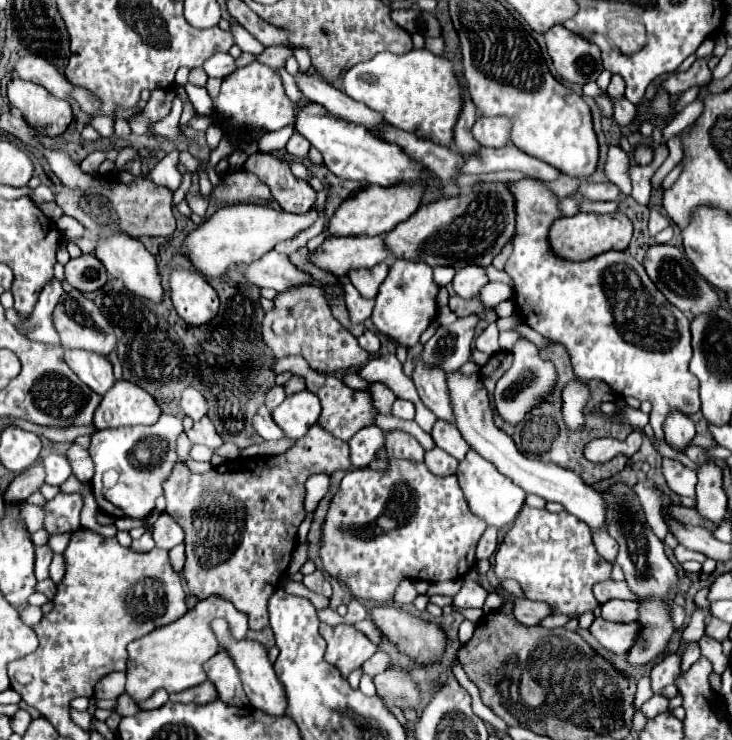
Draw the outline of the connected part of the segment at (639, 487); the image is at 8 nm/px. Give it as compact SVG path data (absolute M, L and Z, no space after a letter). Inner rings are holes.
M647 478L647 480L641 480L639 484L635 484L633 488L641 500L641 506L643 506L643 512L645 512L645 518L647 518L651 530L655 532L655 536L659 540L663 540L667 534L667 524L659 514L659 492L655 490L655 482Z

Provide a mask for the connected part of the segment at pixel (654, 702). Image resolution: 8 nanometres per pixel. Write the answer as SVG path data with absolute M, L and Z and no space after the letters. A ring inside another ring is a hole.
M651 696L643 706L641 706L641 712L645 714L645 718L655 718L657 714L665 712L669 706L669 700L663 698L663 696Z

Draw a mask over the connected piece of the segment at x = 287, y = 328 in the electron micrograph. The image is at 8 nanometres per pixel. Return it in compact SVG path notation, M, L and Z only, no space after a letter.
M301 286L275 298L275 310L267 312L263 320L263 342L271 348L273 358L279 360L289 354L303 356L321 374L355 370L369 360L357 338L335 320L325 296L311 286Z

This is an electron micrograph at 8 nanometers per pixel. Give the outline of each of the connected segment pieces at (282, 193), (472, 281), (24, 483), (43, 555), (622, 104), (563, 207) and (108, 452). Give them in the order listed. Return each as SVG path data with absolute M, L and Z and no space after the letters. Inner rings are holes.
M251 154L245 170L257 174L269 188L279 206L291 214L309 212L315 204L315 190L301 178L293 176L287 162L273 154Z
M465 266L465 268L461 268L461 270L455 272L455 278L453 278L451 284L453 284L457 296L469 300L469 298L473 298L487 282L489 282L489 278L487 278L483 266Z
M37 462L33 466L29 466L25 472L21 472L19 476L15 476L15 480L9 484L9 488L5 492L5 502L25 500L33 492L37 492L43 482L45 482L45 470L43 470L43 464Z
M49 544L37 546L37 550L35 550L35 576L37 576L37 580L49 578L51 558L53 558L53 550L49 548Z
M609 96L609 100L613 104L613 114L615 114L619 126L627 126L627 124L631 124L635 120L637 110L635 110L635 106L627 98L611 98Z
M577 194L577 198L563 198L559 200L559 210L561 216L573 216L579 212L579 200L583 200L581 194Z
M161 414L161 418L151 426L97 430L91 436L89 454L95 462L91 490L99 504L99 510L113 518L147 518L155 508L157 496L163 494L163 480L167 478L167 474L171 474L171 468L179 460L175 440L181 432L181 420L171 414Z

